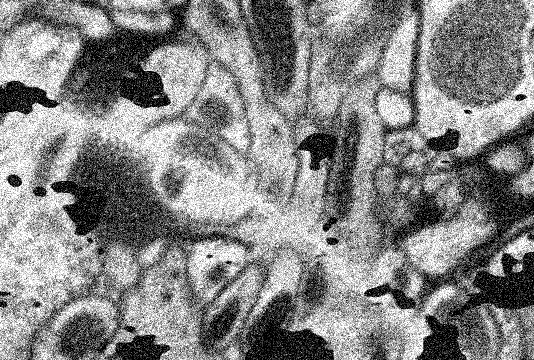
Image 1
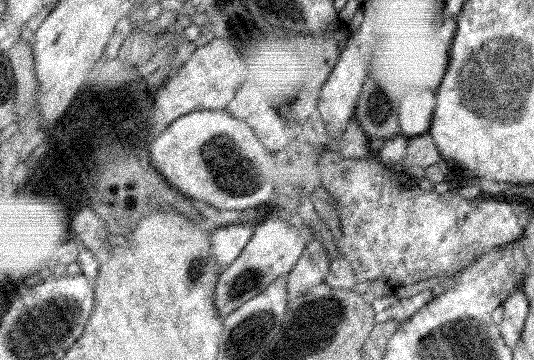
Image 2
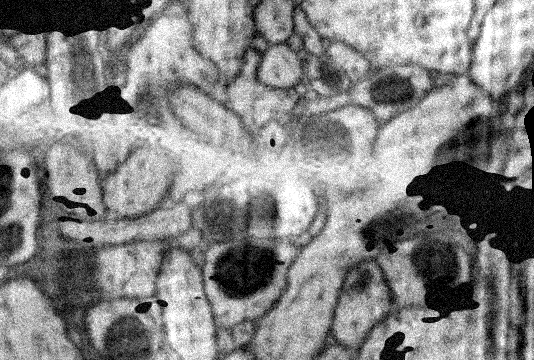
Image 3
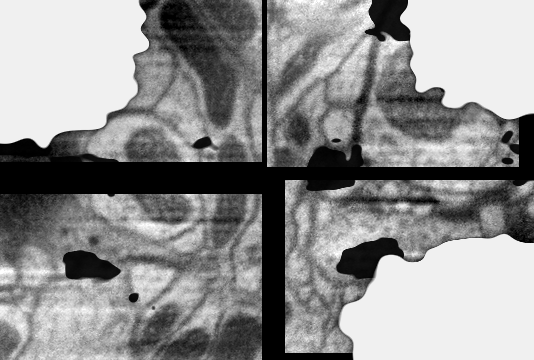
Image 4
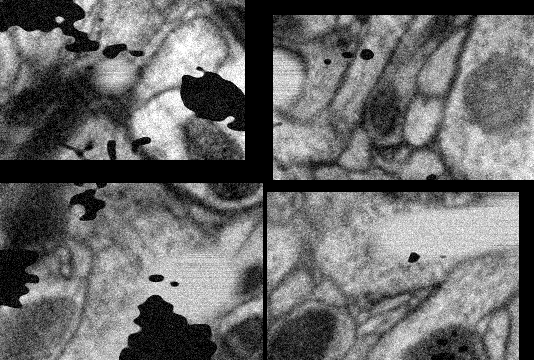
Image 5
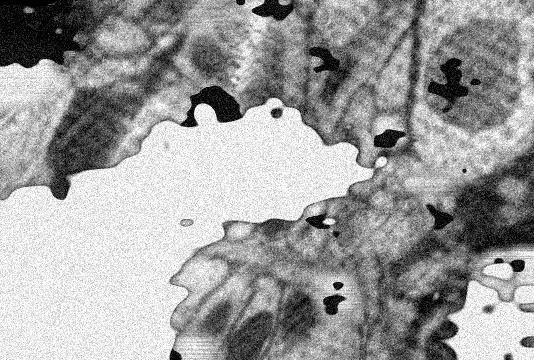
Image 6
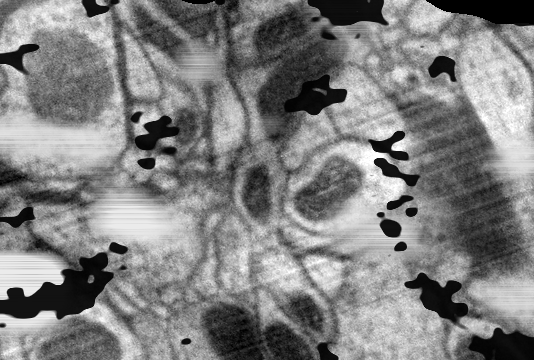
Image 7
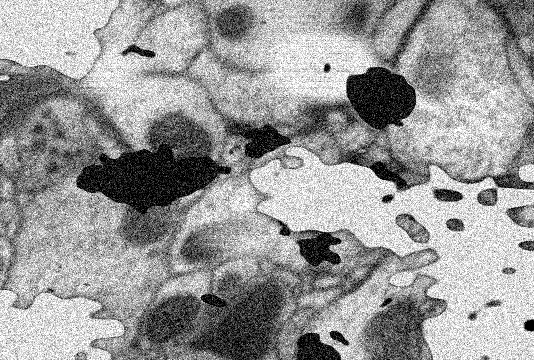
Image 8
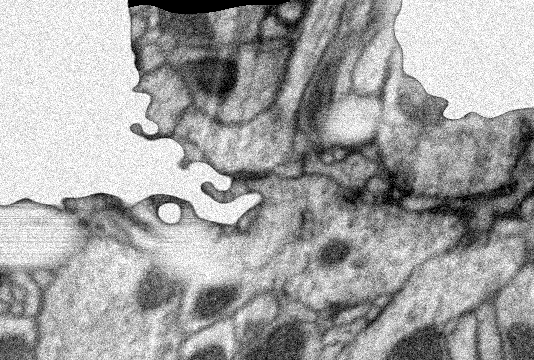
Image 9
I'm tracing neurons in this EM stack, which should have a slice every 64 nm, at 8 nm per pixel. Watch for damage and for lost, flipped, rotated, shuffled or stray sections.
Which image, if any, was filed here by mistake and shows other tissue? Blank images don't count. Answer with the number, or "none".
3

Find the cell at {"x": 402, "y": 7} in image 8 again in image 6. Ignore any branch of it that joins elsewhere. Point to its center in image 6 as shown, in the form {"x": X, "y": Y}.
{"x": 393, "y": 85}

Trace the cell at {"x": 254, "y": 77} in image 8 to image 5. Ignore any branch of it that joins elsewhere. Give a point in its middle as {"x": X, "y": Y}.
{"x": 317, "y": 143}

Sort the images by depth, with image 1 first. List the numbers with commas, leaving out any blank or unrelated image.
1, 6, 4, 7, 2, 5, 9, 8

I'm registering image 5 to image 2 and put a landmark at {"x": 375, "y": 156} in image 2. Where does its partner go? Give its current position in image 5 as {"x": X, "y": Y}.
{"x": 380, "y": 171}

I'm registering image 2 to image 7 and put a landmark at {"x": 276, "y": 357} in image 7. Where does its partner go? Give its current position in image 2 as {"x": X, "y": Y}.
{"x": 264, "y": 338}

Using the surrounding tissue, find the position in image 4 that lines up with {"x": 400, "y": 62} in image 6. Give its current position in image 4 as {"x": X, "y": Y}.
{"x": 357, "y": 65}

